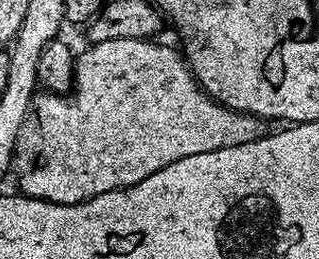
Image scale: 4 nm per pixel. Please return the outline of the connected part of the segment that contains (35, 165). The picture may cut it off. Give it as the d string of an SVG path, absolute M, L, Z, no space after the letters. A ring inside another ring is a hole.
M107 39L91 44L83 53L79 52L74 66L74 87L69 95L61 93L39 92L34 98L32 116L27 120L21 134L21 148L16 153L16 177L18 185L27 197L35 197L41 201L51 201L57 205L75 205L81 201L92 199L101 193L123 189L129 185L140 183L140 179L148 179L156 171L168 167L168 163L176 163L176 159L188 159L188 155L200 155L204 151L216 151L224 147L240 147L240 143L252 143L263 137L263 118L253 117L250 113L237 113L215 101L197 81L194 73L186 63L186 58L177 48L170 45L157 45L158 41L142 39Z

